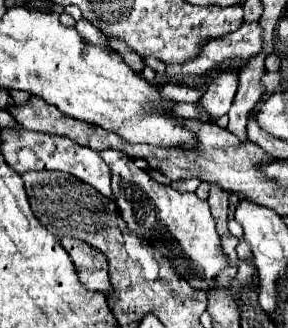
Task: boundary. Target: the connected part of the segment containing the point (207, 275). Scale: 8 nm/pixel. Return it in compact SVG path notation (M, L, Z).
M101 151L101 157L111 169L113 197L127 229L145 237L149 245L159 249L161 255L169 259L175 273L181 279L185 277L193 289L201 289L209 295L209 289L213 289L213 277L229 265L229 257L221 247L221 237L215 231L209 203L199 199L195 193L181 193L155 181L123 151Z

